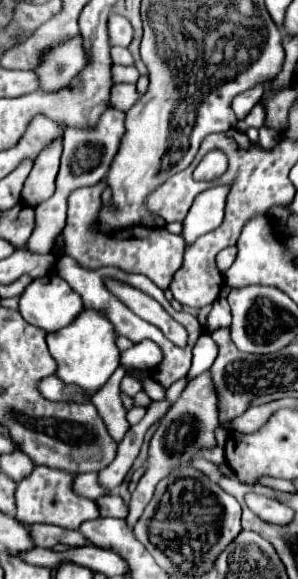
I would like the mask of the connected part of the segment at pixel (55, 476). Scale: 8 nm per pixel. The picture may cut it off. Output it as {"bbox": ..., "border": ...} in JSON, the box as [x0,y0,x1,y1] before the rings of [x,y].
{"bbox":[16,467,98,529],"border":[[[36,467],[16,487],[16,519],[20,523],[50,523],[64,529],[78,529],[84,521],[98,517],[98,507],[92,499],[84,499],[72,493],[72,473],[56,471],[50,467]]]}

